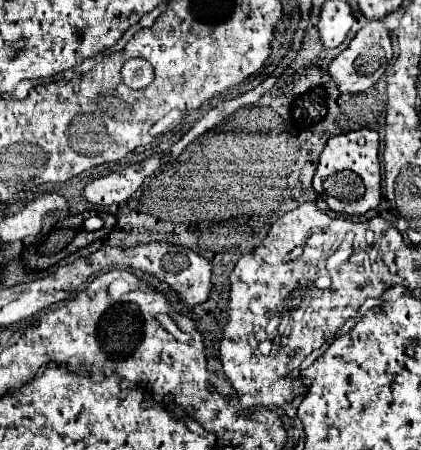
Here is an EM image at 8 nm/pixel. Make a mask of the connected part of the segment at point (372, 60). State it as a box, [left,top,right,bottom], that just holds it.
[329,21,393,93]

